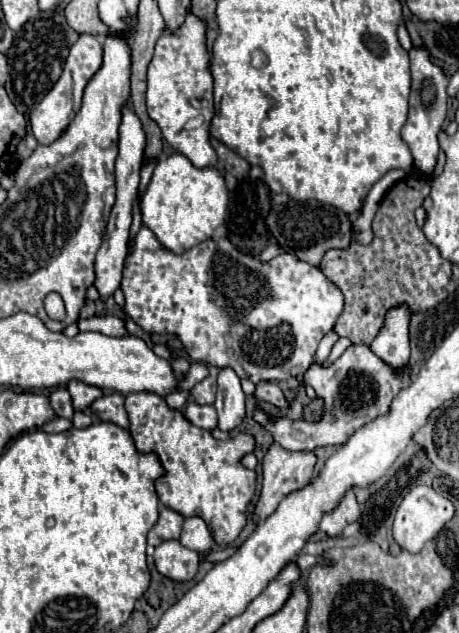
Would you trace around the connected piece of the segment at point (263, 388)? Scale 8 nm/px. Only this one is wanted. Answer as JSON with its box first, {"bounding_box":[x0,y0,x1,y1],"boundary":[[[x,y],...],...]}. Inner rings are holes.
{"bounding_box":[253,381,289,409],"boundary":[[[271,381],[257,383],[253,397],[255,397],[255,401],[267,401],[267,403],[271,403],[277,409],[287,409],[289,407],[289,401],[285,399],[283,391],[275,383],[271,383]]]}

